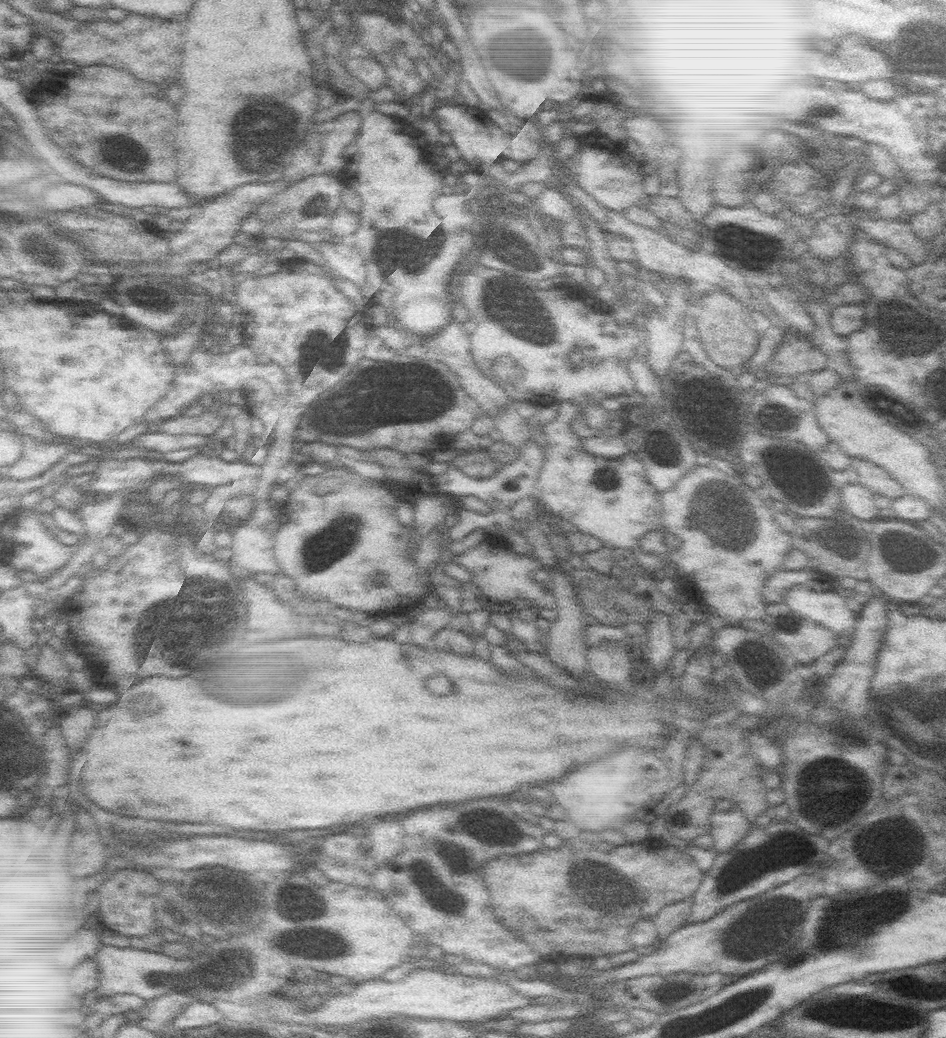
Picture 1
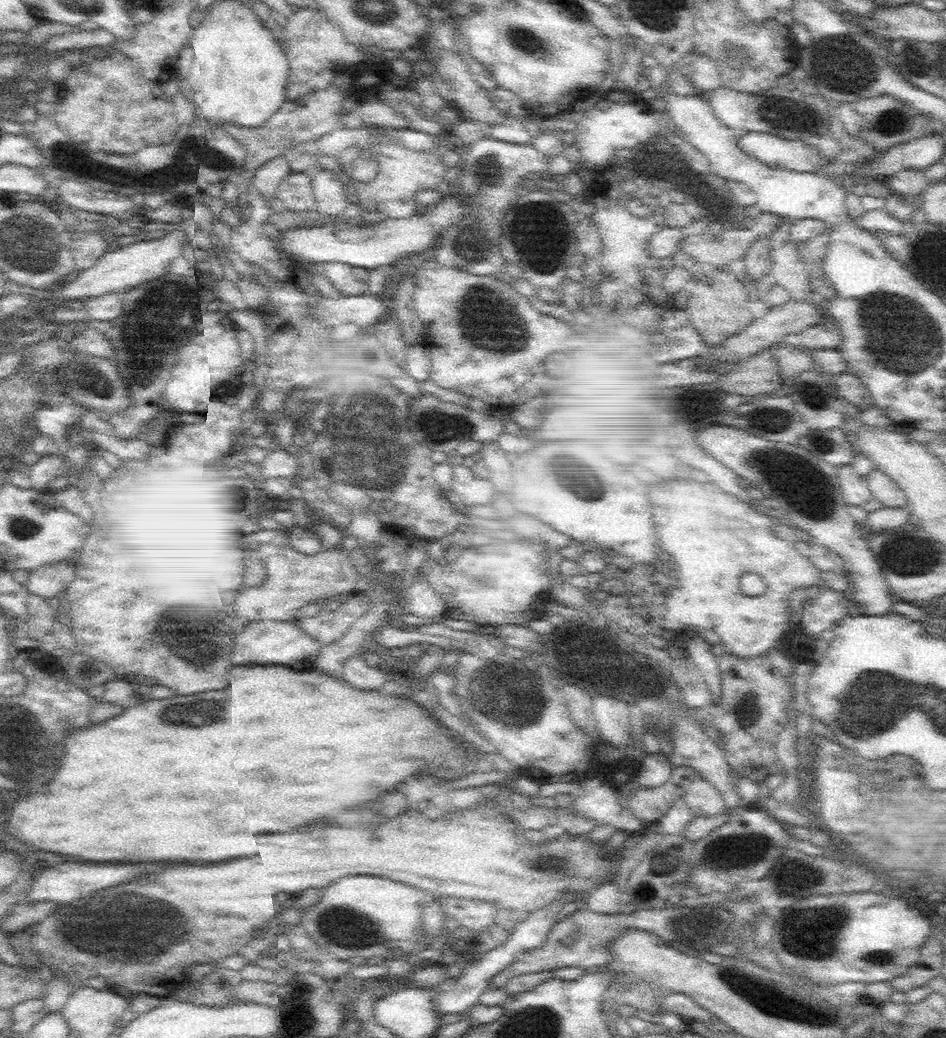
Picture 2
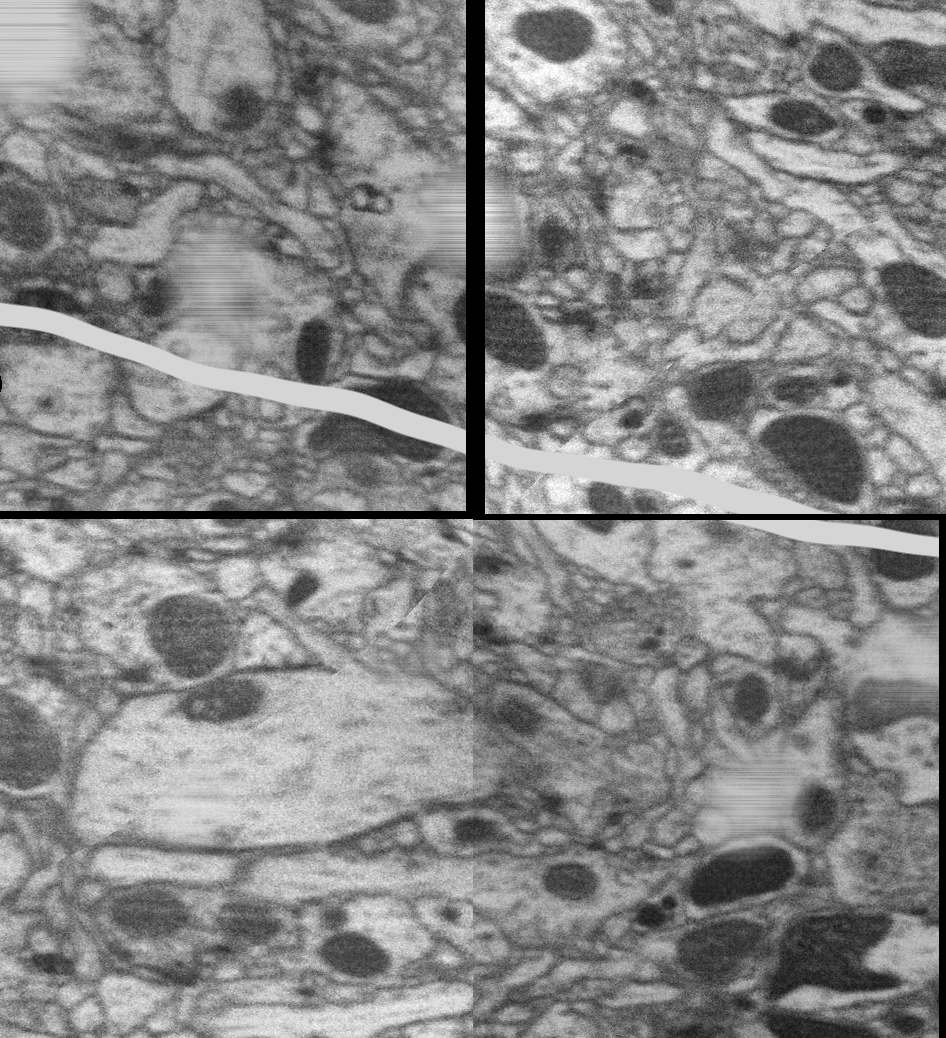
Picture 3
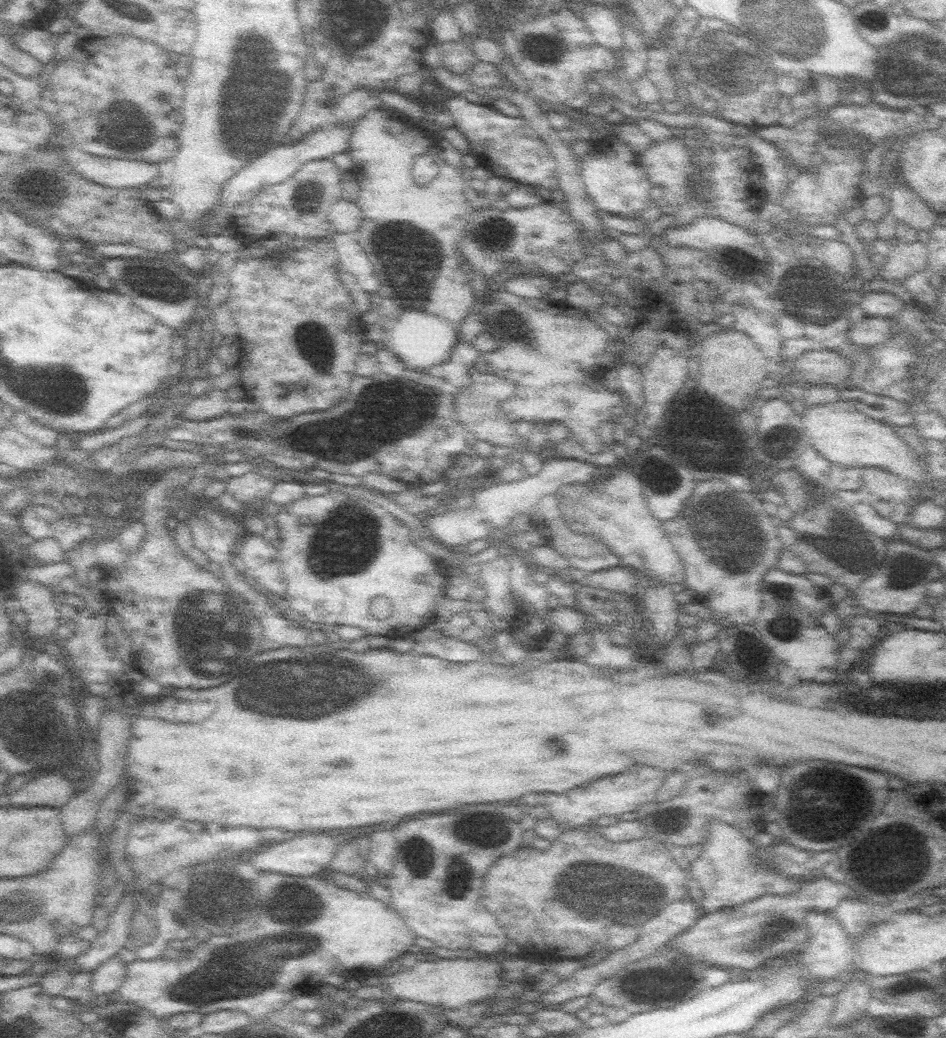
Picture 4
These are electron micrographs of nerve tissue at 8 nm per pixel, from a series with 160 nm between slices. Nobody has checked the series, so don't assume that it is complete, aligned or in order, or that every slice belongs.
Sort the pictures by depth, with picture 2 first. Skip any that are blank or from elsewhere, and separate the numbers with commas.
2, 3, 1, 4

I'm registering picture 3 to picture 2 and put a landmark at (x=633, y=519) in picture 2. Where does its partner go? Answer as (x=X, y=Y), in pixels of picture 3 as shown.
(x=638, y=546)

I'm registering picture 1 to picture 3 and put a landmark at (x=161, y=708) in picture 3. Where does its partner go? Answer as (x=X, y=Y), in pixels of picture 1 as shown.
(x=155, y=692)

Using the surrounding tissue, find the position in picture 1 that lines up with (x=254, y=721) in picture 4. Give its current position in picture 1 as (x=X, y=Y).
(x=241, y=710)

